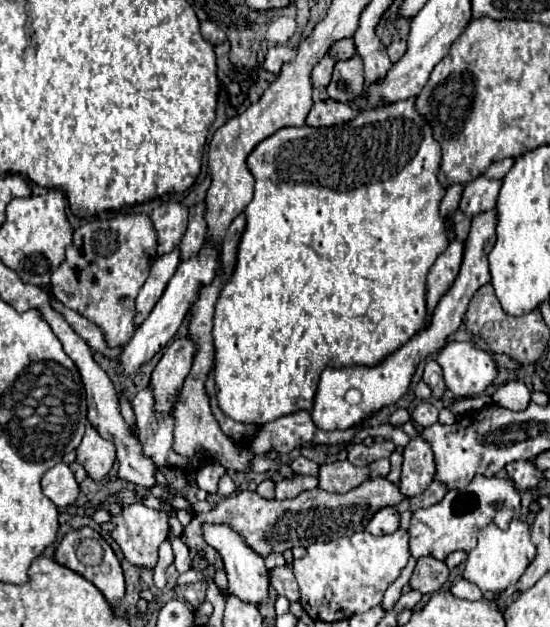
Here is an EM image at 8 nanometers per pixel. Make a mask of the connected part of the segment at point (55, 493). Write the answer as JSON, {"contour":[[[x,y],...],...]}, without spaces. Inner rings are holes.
{"contour":[[[57,463],[53,469],[49,469],[43,475],[41,487],[43,493],[61,509],[69,507],[79,495],[79,483],[65,463]]]}

